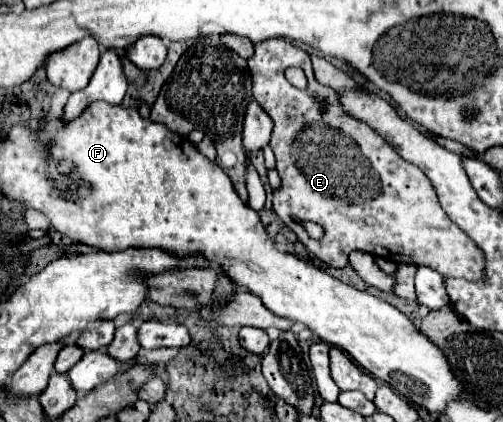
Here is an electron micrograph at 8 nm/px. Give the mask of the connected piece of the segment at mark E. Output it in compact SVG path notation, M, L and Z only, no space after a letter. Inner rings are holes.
M273 37L255 45L255 53L247 59L247 65L253 79L253 99L275 123L269 145L277 159L281 189L273 193L273 211L291 231L295 231L299 241L309 251L335 269L343 269L347 265L347 255L353 249L361 249L395 263L431 267L443 277L463 277L475 283L485 279L485 255L475 245L475 241L469 239L467 233L441 209L429 177L425 177L417 165L399 157L385 139L369 129L369 125L343 113L337 101L337 93L331 87L323 87L315 81L311 59L305 49L287 41L285 37ZM293 65L305 71L307 89L297 89L285 79L285 69ZM303 221L319 223L325 229L325 237L321 241L313 241L305 233Z

